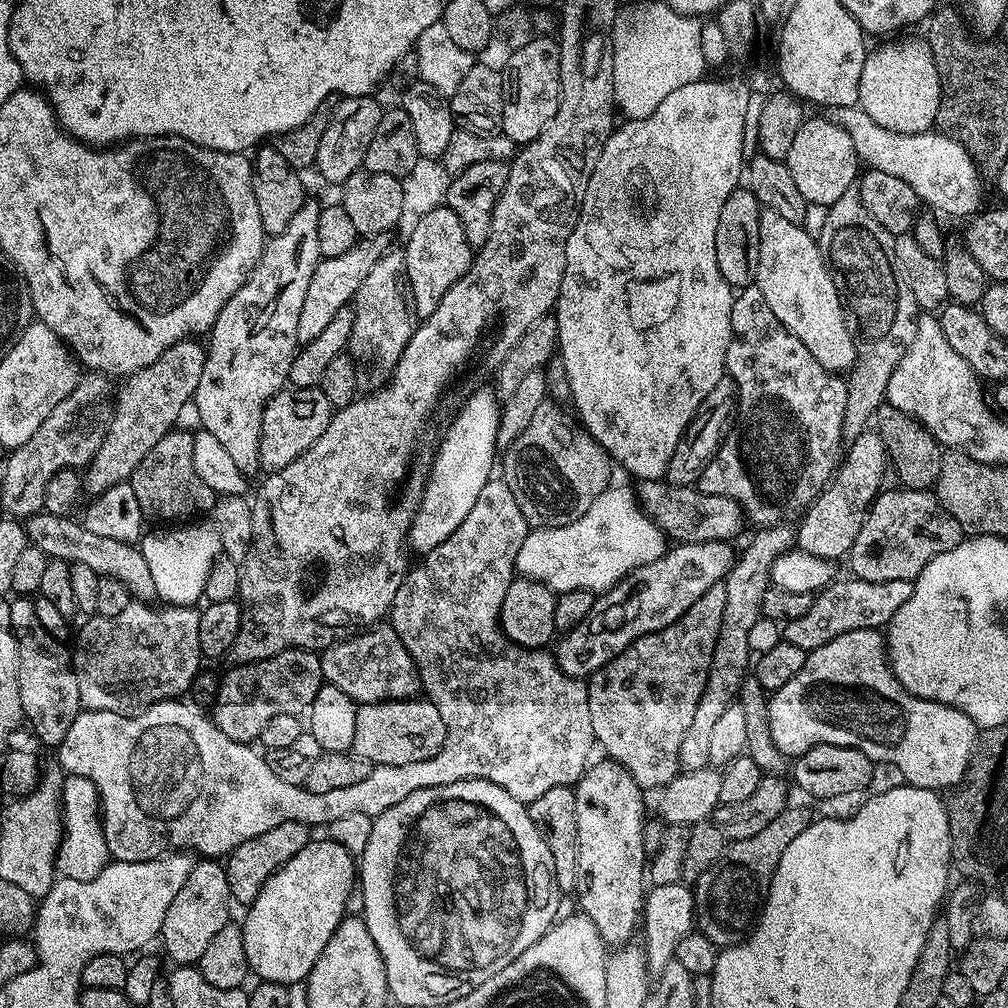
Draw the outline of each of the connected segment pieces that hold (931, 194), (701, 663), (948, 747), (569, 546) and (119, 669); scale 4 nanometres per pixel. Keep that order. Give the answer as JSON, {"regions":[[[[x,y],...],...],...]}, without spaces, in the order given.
{"regions":[[[[859,106],[834,107],[827,111],[826,116],[850,135],[857,159],[865,167],[881,170],[884,174],[901,179],[914,190],[921,203],[930,204],[935,213],[968,218],[981,209],[983,177],[979,166],[969,153],[950,137],[937,130],[916,135],[886,130],[876,124]]],[[[723,582],[710,586],[710,590],[706,590],[706,594],[702,594],[702,598],[698,598],[698,602],[694,602],[694,606],[690,606],[690,610],[686,610],[686,614],[682,614],[682,618],[678,618],[678,622],[674,622],[654,634],[646,634],[642,638],[638,638],[633,644],[626,646],[626,650],[622,650],[622,654],[618,654],[610,662],[606,662],[606,666],[599,668],[593,676],[587,677],[590,726],[592,727],[593,741],[599,747],[601,744],[604,747],[603,755],[609,760],[618,761],[630,774],[630,778],[634,778],[634,782],[642,790],[649,790],[648,788],[660,790],[681,771],[680,747],[682,746],[682,738],[686,734],[690,722],[694,720],[694,710],[698,710],[702,690],[706,690],[706,678],[710,674],[710,662],[714,658],[714,646],[718,642],[718,630],[722,630],[722,613],[725,607],[726,586]]],[[[863,628],[838,634],[826,646],[818,646],[808,653],[806,662],[786,686],[782,686],[768,698],[768,721],[770,738],[785,758],[795,758],[819,744],[839,748],[853,748],[866,754],[873,762],[890,762],[902,770],[905,785],[914,788],[955,789],[963,780],[972,751],[976,748],[978,729],[974,721],[962,710],[918,698],[898,682],[888,663],[886,636],[881,629]]],[[[610,486],[594,502],[590,502],[590,510],[582,514],[574,522],[566,526],[553,528],[533,528],[522,542],[522,550],[518,550],[516,559],[517,573],[525,580],[537,580],[539,584],[547,584],[553,592],[559,594],[570,590],[586,590],[593,594],[608,592],[622,578],[626,578],[635,568],[646,566],[650,562],[658,562],[666,551],[666,537],[663,530],[641,510],[635,491]]],[[[133,602],[130,606],[126,606],[126,610],[122,610],[122,614],[114,614],[114,618],[106,618],[105,616],[89,615],[84,620],[85,624],[78,628],[78,635],[75,637],[76,650],[71,653],[72,665],[75,668],[78,680],[78,694],[80,695],[80,706],[84,710],[106,710],[107,712],[127,713],[129,710],[143,710],[149,704],[156,704],[159,700],[175,700],[183,697],[184,691],[188,687],[193,687],[192,679],[196,676],[196,671],[200,668],[200,660],[202,661],[202,653],[200,643],[198,642],[198,622],[200,621],[200,612],[195,607],[177,608],[175,606],[159,606],[160,608],[152,608],[148,602]]]]}

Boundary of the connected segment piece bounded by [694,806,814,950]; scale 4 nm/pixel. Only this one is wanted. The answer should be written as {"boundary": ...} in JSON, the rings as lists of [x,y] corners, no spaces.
{"boundary":[[[784,808],[782,814],[772,819],[763,830],[758,830],[758,834],[731,841],[718,862],[714,862],[714,866],[710,866],[702,878],[694,881],[695,927],[703,936],[710,938],[717,949],[733,948],[751,936],[756,921],[764,911],[764,904],[768,901],[774,870],[778,870],[778,862],[786,846],[790,846],[790,842],[794,842],[794,838],[798,838],[798,834],[802,834],[802,830],[806,830],[813,820],[814,816],[804,808]]]}

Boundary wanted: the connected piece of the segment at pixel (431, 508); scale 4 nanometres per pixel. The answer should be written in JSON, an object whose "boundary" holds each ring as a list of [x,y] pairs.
{"boundary":[[[476,391],[461,406],[452,423],[445,429],[437,447],[424,487],[424,496],[420,499],[420,510],[408,531],[407,547],[413,553],[423,554],[446,542],[446,538],[450,538],[450,534],[454,534],[454,530],[462,526],[462,518],[470,514],[474,502],[478,502],[482,486],[486,486],[486,482],[493,479],[492,463],[495,460],[497,463],[498,460],[496,435],[500,425],[501,405],[495,391],[484,391]]]}

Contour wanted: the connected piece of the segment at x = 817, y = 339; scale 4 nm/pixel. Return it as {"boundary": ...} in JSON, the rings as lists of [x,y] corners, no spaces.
{"boundary":[[[769,208],[761,211],[760,261],[754,284],[762,290],[766,306],[774,310],[774,318],[814,354],[827,372],[844,374],[851,369],[856,362],[856,341],[817,237],[811,236],[803,224],[786,222],[782,214]]]}

